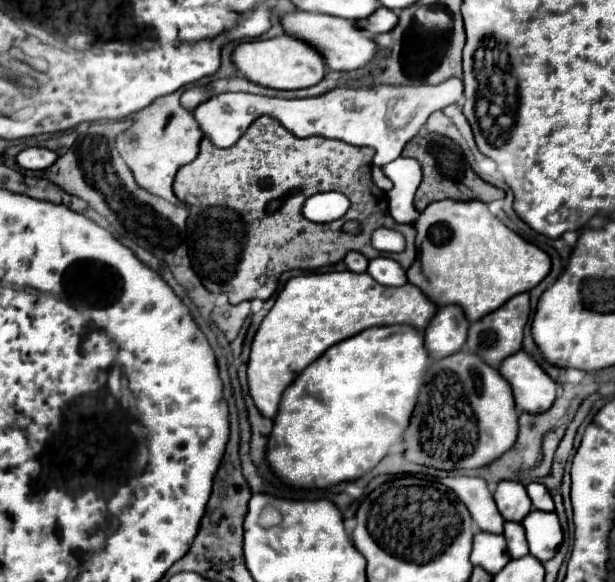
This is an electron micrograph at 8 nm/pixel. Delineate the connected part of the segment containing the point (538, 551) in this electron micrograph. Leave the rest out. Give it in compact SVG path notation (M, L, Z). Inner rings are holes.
M532 509L522 525L526 529L530 555L534 555L542 563L552 559L562 543L562 527L556 513Z

